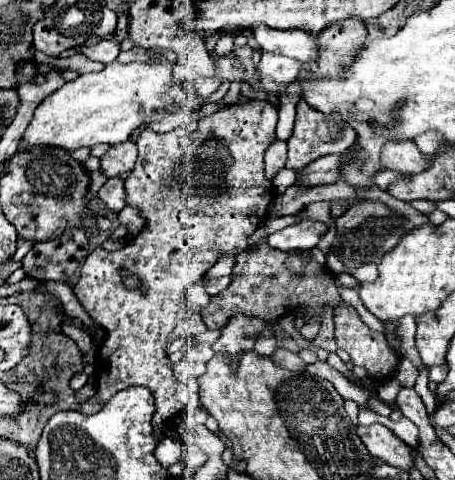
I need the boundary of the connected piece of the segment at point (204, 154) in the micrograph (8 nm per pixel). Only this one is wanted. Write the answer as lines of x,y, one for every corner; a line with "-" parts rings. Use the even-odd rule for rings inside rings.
264,100
232,104
212,116
200,118
194,132
182,132
182,156
172,156
172,160
168,162
162,162
164,136
146,128
138,138
136,166
124,180
126,204
138,206
142,210
146,228
118,252
108,252
102,246
94,248
80,270
80,280
74,286
74,294
90,312
94,322
98,322
108,332
104,348
100,352
102,364
98,366
98,398
106,402
110,396
126,386
150,388
156,400
152,422
158,436
162,436
166,422
182,412
182,404
174,398
176,384
172,364
166,354
166,346
182,336
182,324
192,314
190,310
182,310
182,304
186,306
188,300
180,300
180,294
184,298
186,288
198,282
222,254
240,254
242,250
246,250
248,236
262,224
264,216
268,214
268,206
274,200
274,190
272,182
266,182
264,176
264,152
270,142
276,140
276,122
278,110
-
118,268
124,268
128,270
128,274
138,276
142,280
140,290
128,292
122,286

